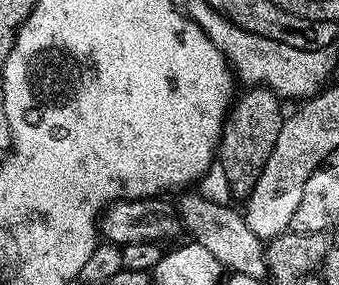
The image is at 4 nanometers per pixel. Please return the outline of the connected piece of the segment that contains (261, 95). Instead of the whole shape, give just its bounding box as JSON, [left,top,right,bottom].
[216,88,284,200]

